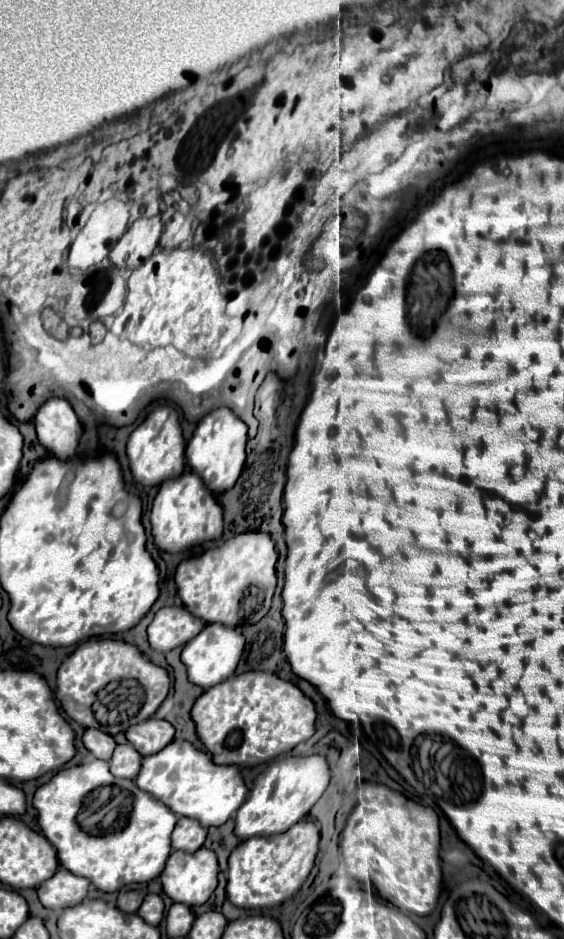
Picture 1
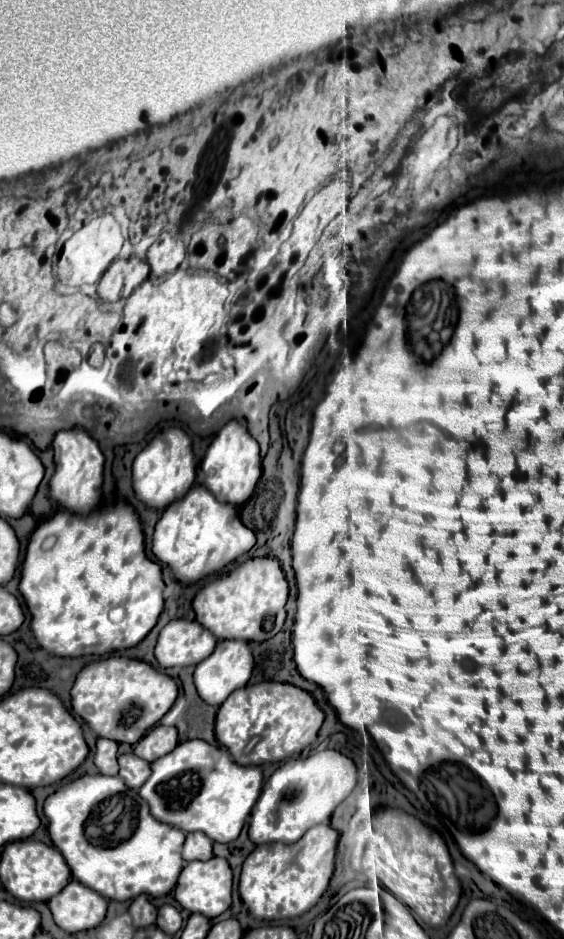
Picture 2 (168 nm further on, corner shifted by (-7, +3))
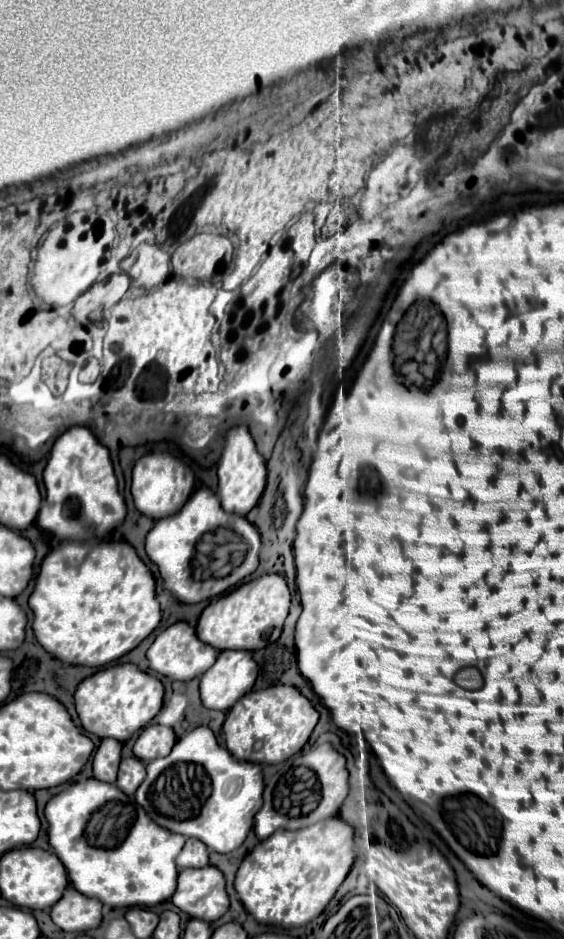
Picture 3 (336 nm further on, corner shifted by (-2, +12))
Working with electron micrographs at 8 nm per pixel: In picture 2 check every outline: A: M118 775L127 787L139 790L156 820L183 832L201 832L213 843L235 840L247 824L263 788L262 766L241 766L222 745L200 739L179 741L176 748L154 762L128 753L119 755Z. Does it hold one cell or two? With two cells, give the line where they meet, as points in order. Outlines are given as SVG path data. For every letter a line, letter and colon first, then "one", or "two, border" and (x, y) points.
A: two, border (151, 762), (151, 773), (139, 789)

